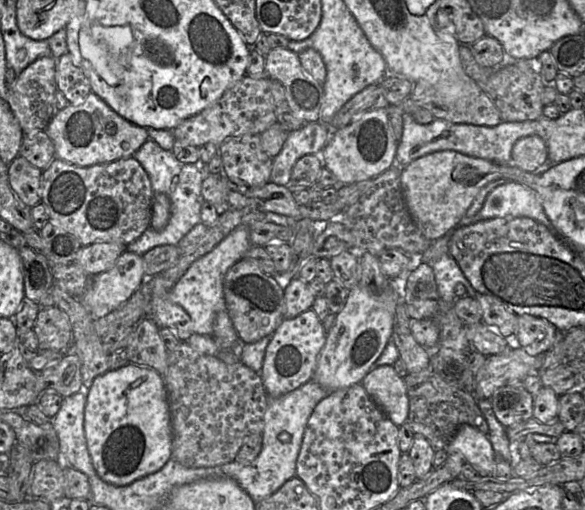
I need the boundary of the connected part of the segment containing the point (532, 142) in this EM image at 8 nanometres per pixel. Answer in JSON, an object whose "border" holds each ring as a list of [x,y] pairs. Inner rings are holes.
{"border":[[[537,135],[519,139],[513,146],[511,162],[525,172],[533,172],[548,160],[548,151],[545,142]]]}

